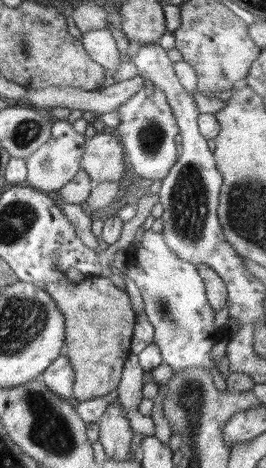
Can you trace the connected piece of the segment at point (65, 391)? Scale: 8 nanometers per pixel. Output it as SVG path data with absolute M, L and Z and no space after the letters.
M61 353L39 378L57 396L73 401L74 372L73 365L65 353Z

